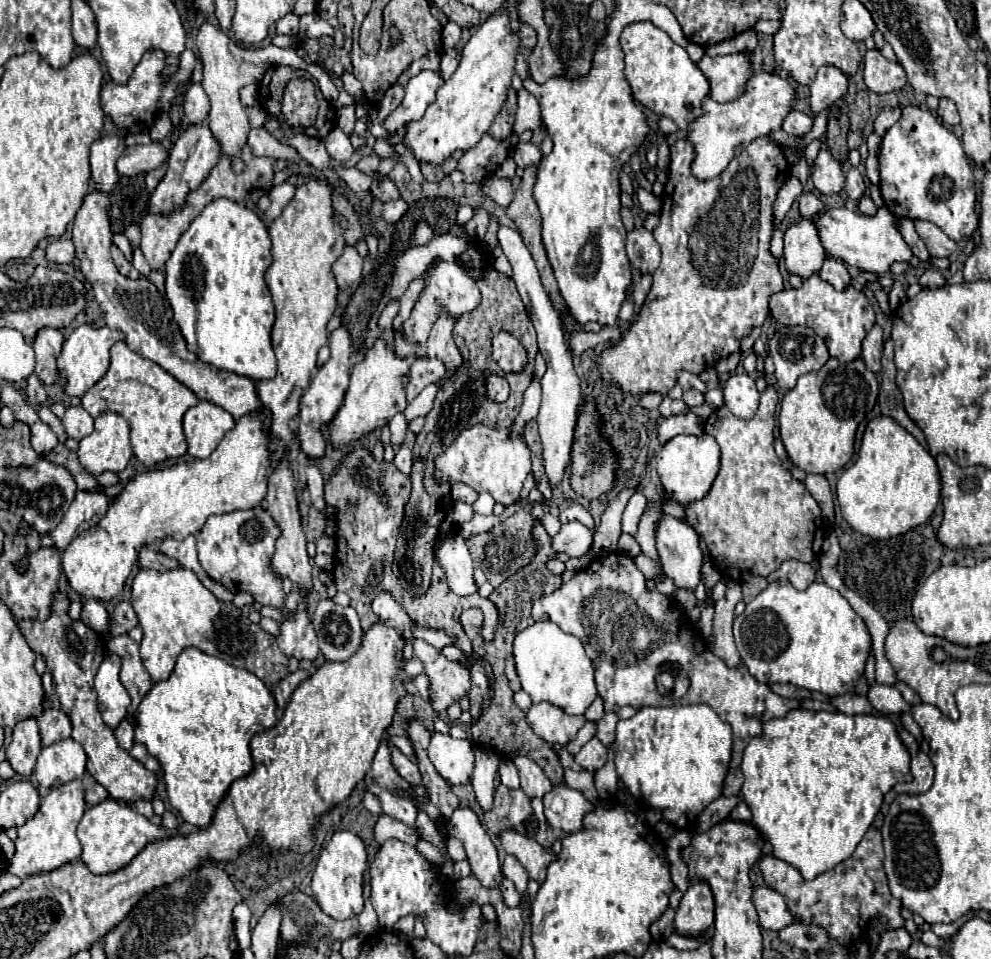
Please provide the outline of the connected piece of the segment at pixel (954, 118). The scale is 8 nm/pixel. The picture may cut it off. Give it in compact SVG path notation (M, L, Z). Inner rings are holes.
M941 99L939 101L939 115L941 115L943 123L947 123L947 125L957 125L959 123L959 113L957 113L957 107L951 99Z

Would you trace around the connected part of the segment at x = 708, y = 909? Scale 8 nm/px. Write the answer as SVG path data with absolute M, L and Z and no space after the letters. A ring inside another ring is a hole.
M691 883L683 895L677 915L675 931L687 937L701 937L709 927L713 927L713 893L707 883Z

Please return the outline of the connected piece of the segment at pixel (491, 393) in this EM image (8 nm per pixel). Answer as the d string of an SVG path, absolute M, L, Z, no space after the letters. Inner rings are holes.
M487 373L485 375L485 397L487 399L493 397L493 401L497 397L495 403L507 401L507 397L509 397L509 383L507 383L507 379L501 377L501 375L497 375L497 373Z

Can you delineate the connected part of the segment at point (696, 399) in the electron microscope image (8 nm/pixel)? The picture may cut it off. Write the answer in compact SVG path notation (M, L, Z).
M687 389L687 391L683 393L683 401L687 403L687 407L703 405L703 399L705 399L705 395L703 395L701 391L697 391L697 389Z

